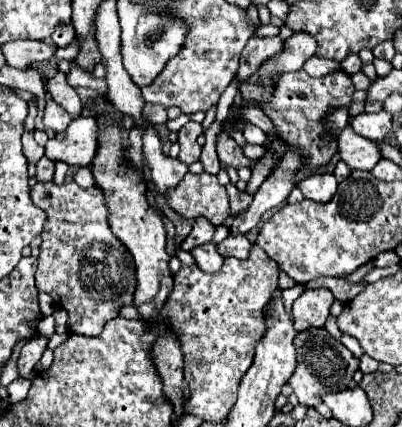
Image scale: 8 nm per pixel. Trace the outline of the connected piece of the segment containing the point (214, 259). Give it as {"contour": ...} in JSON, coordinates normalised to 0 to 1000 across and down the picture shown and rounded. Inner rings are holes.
{"contour":[[[535,569],[495,574],[495,578],[485,578],[485,583],[475,588],[475,597],[485,602],[495,630],[510,635],[510,639],[540,639],[540,635],[555,625],[555,602],[540,593]]]}

